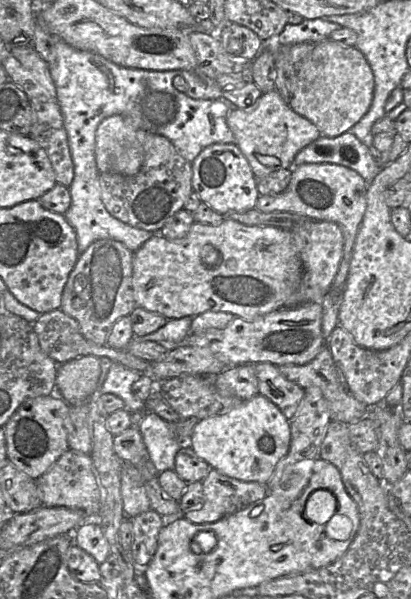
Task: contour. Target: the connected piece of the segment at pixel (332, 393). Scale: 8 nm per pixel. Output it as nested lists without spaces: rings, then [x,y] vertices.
[[[326,344],[310,362],[304,365],[284,364],[277,366],[279,372],[289,381],[296,383],[302,389],[311,386],[320,388],[330,410],[331,421],[345,423],[356,422],[367,415],[367,405],[359,401],[346,387],[346,382],[333,361]]]

